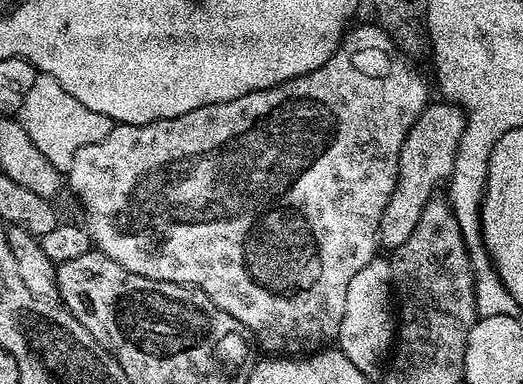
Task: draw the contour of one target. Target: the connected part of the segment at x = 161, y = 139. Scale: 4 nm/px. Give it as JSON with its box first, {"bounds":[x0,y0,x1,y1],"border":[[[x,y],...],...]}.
{"bounds":[66,25,430,357],"border":[[[379,25],[355,27],[353,26],[345,34],[344,38],[341,39],[340,47],[330,57],[330,61],[326,61],[326,65],[322,65],[302,77],[291,79],[285,83],[279,83],[276,87],[271,87],[265,91],[246,93],[234,101],[215,103],[214,105],[206,105],[205,107],[196,106],[190,113],[179,115],[173,119],[155,119],[155,121],[146,125],[117,123],[110,129],[110,137],[102,137],[100,143],[86,145],[82,149],[78,149],[78,153],[74,153],[74,161],[68,166],[66,172],[66,187],[69,192],[72,190],[76,194],[77,201],[84,206],[85,221],[83,220],[83,222],[86,224],[89,240],[95,244],[103,255],[110,257],[110,261],[118,261],[118,265],[122,265],[122,269],[130,269],[130,273],[138,273],[138,277],[150,277],[154,281],[181,283],[183,287],[197,287],[199,291],[206,293],[206,297],[214,306],[226,313],[230,313],[230,317],[238,320],[241,327],[251,332],[254,339],[254,334],[256,334],[256,339],[260,342],[261,349],[264,350],[261,352],[267,353],[269,356],[307,357],[321,349],[327,348],[335,340],[338,329],[342,325],[342,313],[346,310],[346,288],[350,286],[350,281],[357,275],[358,269],[362,269],[362,265],[366,265],[370,260],[377,258],[380,222],[382,221],[382,213],[390,201],[390,193],[394,193],[394,185],[398,177],[398,157],[402,153],[402,145],[406,141],[406,137],[410,133],[414,121],[418,121],[418,117],[428,108],[430,102],[428,83],[424,80],[423,73],[412,64],[415,62],[409,56],[405,55],[396,47],[395,41],[389,37],[387,32]]]}

